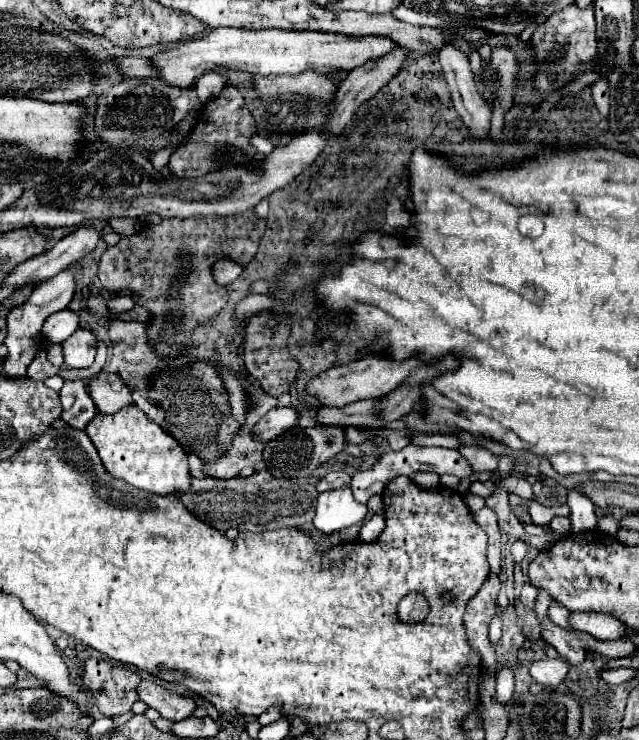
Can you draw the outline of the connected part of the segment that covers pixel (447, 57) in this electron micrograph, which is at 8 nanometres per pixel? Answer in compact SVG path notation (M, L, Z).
M448 43L448 47L440 47L436 53L452 93L452 103L462 121L470 127L470 137L484 139L490 131L490 105L478 93L468 57L452 43Z

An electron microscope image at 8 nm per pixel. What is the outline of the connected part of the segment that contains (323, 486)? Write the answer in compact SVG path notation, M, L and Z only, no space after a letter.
M326 473L318 483L316 483L316 491L318 493L322 493L322 491L330 491L330 489L334 489L334 487L344 487L344 485L348 485L350 483L350 475L346 475L346 473Z

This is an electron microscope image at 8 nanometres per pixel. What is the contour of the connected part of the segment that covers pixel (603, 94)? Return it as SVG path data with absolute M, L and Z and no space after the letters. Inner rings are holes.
M600 77L596 83L592 83L590 89L592 89L592 97L594 97L594 103L596 103L598 111L600 111L602 115L608 115L608 107L610 107L610 103L608 103L608 93L610 93L608 79Z

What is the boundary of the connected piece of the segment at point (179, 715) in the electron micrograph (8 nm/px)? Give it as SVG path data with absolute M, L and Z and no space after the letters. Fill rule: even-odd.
M142 681L136 691L140 695L140 701L144 701L148 707L154 707L168 721L188 719L196 711L194 699L172 693L166 685L156 685L156 683L150 683L150 681Z

